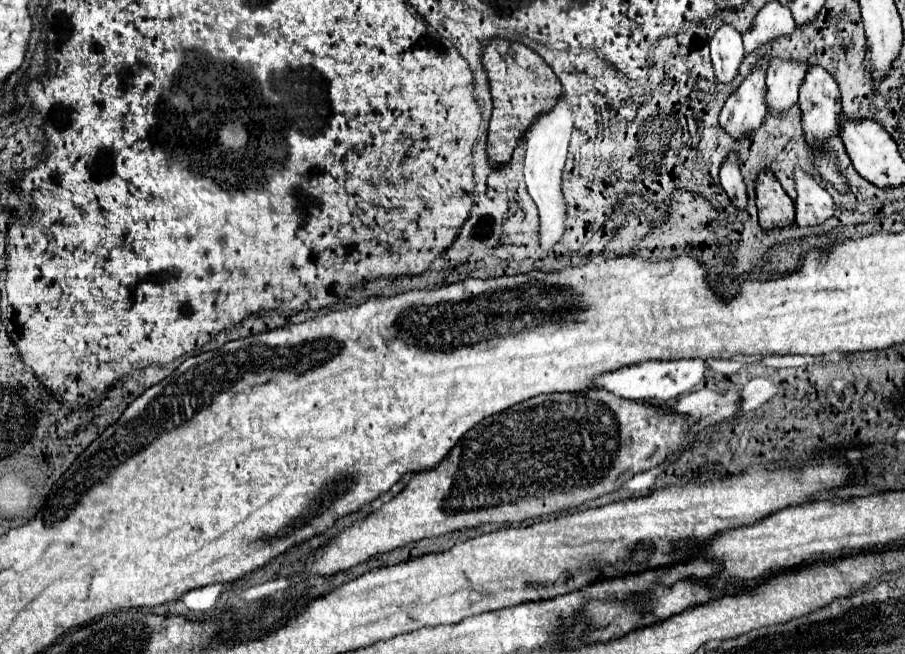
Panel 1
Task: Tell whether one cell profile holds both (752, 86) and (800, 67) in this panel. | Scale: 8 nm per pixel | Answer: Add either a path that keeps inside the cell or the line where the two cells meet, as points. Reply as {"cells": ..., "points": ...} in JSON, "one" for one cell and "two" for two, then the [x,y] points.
{"cells":"two","points":[[769,61],[769,65],[767,65],[766,67],[767,94],[765,95],[765,99],[770,110]]}

